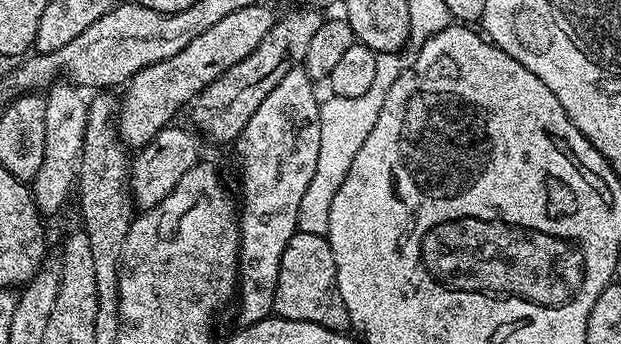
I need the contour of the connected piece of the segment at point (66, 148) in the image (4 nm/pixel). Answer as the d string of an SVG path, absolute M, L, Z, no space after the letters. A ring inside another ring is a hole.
M57 82L47 89L44 101L46 102L46 158L42 158L42 167L30 181L30 187L41 217L49 218L48 216L54 215L63 208L71 192L73 195L74 185L78 180L82 142L86 134L88 100L77 85L71 82Z

